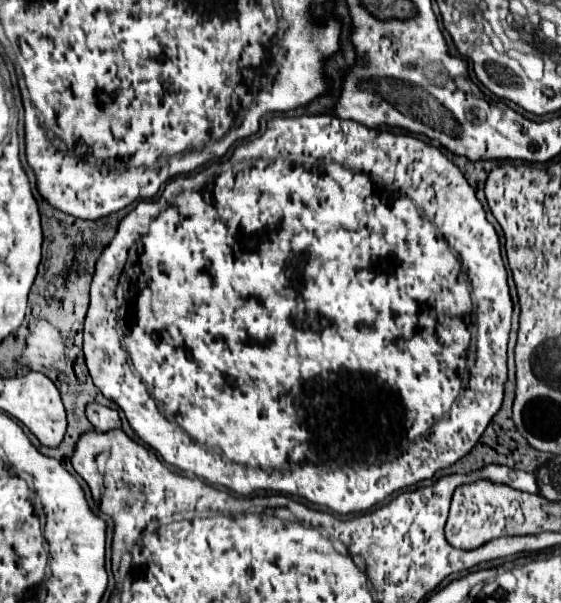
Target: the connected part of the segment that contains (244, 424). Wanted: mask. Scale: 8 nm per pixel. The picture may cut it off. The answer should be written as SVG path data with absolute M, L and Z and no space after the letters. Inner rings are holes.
M300 115L300 117L272 117L268 121L268 127L264 135L260 135L254 141L248 141L234 149L234 155L224 163L212 163L206 169L194 173L194 175L182 175L170 181L162 195L154 201L140 201L118 225L116 235L112 237L110 245L102 251L102 255L96 261L96 271L90 287L90 307L94 303L106 303L106 311L98 311L98 315L86 315L84 321L84 357L86 367L90 371L90 377L94 385L102 391L102 395L110 401L114 401L126 415L130 427L134 433L150 445L156 453L162 455L162 459L184 471L192 473L198 479L206 479L212 485L222 485L242 497L254 495L258 491L264 493L282 493L292 497L302 497L314 505L328 507L340 515L352 515L372 509L374 505L386 501L392 493L412 487L424 479L432 479L436 471L446 469L466 457L472 447L478 443L482 433L486 431L492 417L500 411L502 397L504 397L504 383L506 383L506 345L508 345L508 333L510 333L510 321L512 321L512 299L508 293L508 275L502 263L500 255L500 241L496 229L486 219L486 213L480 205L480 201L474 195L474 189L468 185L464 173L432 143L420 141L416 137L410 137L406 133L392 133L382 131L374 127L366 127L358 121L342 121L334 119L330 115ZM420 305L430 305L428 311L420 313ZM472 327L476 327L476 339L472 339ZM438 423L438 435L428 435L430 429Z

